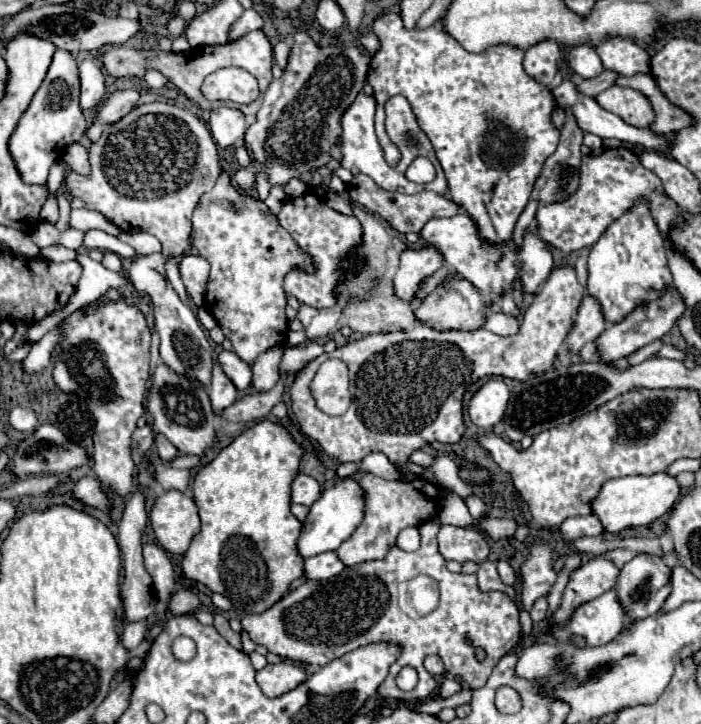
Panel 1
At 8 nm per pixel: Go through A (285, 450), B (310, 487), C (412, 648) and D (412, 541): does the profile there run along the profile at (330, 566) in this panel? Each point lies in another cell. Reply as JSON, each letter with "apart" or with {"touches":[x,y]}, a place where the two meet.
{"A":{"touches":[303,566]},"B":"apart","C":{"touches":[328,578]},"D":"apart"}

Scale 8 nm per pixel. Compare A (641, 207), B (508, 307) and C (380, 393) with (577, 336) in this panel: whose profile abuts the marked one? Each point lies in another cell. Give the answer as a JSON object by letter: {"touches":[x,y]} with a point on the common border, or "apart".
{"A":{"touches":[597,306]},"B":"apart","C":{"touches":[580,302]}}

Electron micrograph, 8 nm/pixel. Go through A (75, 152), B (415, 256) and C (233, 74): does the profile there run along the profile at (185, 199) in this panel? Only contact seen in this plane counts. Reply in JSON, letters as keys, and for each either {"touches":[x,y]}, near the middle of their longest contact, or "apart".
{"A":{"touches":[89,164]},"B":"apart","C":"apart"}

